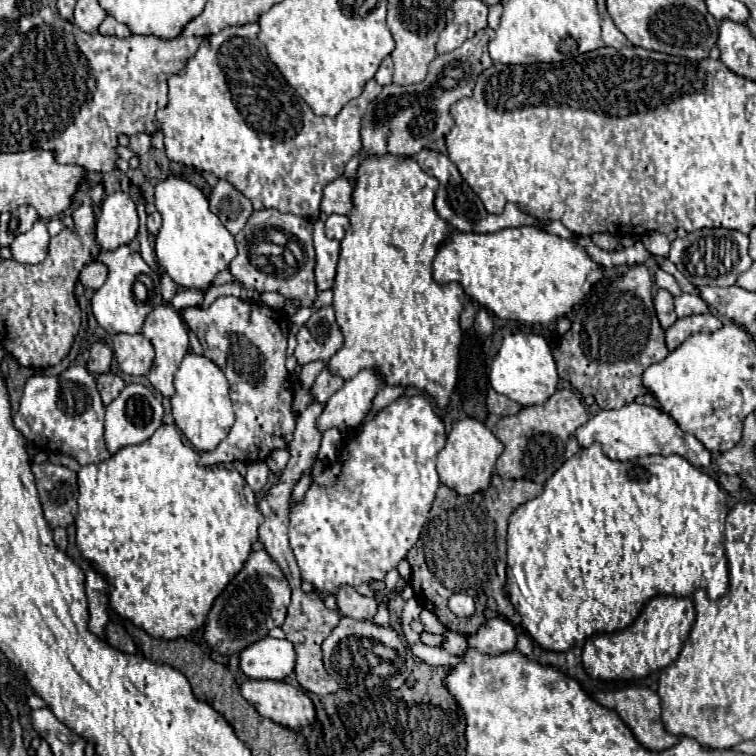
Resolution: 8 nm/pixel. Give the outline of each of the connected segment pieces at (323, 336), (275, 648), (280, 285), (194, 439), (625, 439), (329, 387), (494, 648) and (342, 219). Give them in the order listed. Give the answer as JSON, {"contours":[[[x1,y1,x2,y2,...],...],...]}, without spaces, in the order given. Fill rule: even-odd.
{"contours":[[[331,304,311,314,311,318,299,328,297,342,295,358,301,366,313,360,327,362,343,346,343,334]],[[265,636,241,652,241,670,249,678,283,680,295,668,295,650,289,640]],[[257,210,247,220,245,228,235,236,237,242,237,258,229,264,229,272,233,274,235,282,243,284,247,290,255,292,279,292,285,300,291,300,293,304,305,308,313,306,317,298,317,284,315,284,315,252,313,252,313,224,311,220,295,214,283,214,279,210],[271,230,279,230,285,240,297,240,297,252,287,252,287,262,283,258,285,244,275,244,267,240,267,234]],[[189,350,175,374,175,394,171,398,171,412,175,426,181,428,185,438,195,446,195,450,215,448,229,432,235,422,233,406,229,400,229,384,221,368,209,358]],[[627,404,619,410,601,410,595,414,587,424,583,424,577,430,577,442,579,446,591,446,593,442,601,442,603,452,611,460,631,460,639,456,683,456,687,458,693,466,697,468,709,468,711,464,711,452,695,438,685,434,665,412,661,412,655,406,645,406,645,404]],[[325,366,323,372,317,376,315,384,311,386,311,394,313,394,313,400,317,402,327,402,341,386,343,386,343,378,337,376,337,374,331,374,329,368]],[[491,618,475,636,467,638,467,644,483,654,503,654,515,650,517,632,507,618]],[[331,214,331,216,325,220,325,232,327,232,327,236,329,236,329,238,343,240,345,230,347,230,347,224,349,224,349,218,347,218,347,216]]]}

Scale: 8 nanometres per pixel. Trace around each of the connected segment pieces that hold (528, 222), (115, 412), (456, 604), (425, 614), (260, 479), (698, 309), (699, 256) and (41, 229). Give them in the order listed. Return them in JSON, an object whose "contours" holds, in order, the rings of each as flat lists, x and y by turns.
{"contours":[[[421,150,419,154,413,156,419,166,435,176,439,180,439,190,435,194,435,208,437,208,437,214,447,220,455,230,459,232,479,232,479,234,493,234,493,232,499,232,503,228,517,228,517,226,533,226,535,224,535,218,533,216,527,216,525,212,519,212,519,208,515,208,515,204,507,204,505,212,503,214,489,214,483,206,483,202,479,200,479,196,465,184,465,180,461,178,457,166,441,152,435,152,435,150]],[[127,384,123,392,105,408,105,442,109,452,117,452,129,444,145,442,163,422,163,404,157,400,155,392,143,384]],[[459,592,459,594,451,596,449,608,451,608,457,616,473,616,473,612,475,612,475,602,473,602,471,596]],[[427,608,421,610,419,620,423,622,423,626,425,626,427,632,433,632,433,634,443,634,443,632,445,632,445,626,439,622,439,618,437,618,433,612,429,612]],[[251,462,251,464,247,466,247,476,245,476,245,480,247,480,247,484,249,484,257,494,263,492,263,488,265,488,265,484,267,484,267,476,269,476,269,470,267,470,267,464,265,464,265,462]],[[681,294,681,296,675,296,675,312,679,318,685,318,685,316,693,316,693,314,705,314,705,312,709,312,709,308,699,296]],[[703,228,691,232,687,238,677,238,671,244,669,260,685,278,689,278,697,286,733,286,737,282,737,276,753,264,747,254,747,246,749,238,737,230]],[[37,220,29,232,23,232,13,240,11,252,13,258,21,264,39,264,47,256,47,246,49,246,47,224,43,220]]]}

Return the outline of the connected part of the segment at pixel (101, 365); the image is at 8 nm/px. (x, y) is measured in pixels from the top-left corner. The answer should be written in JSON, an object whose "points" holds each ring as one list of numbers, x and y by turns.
{"points":[[99,340,91,344,91,358,87,360,87,370,91,374,105,374,111,366,113,350,107,344,107,340]]}

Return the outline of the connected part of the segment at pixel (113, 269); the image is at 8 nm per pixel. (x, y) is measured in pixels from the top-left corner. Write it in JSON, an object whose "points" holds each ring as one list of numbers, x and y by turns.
{"points":[[119,246,117,250,101,252,99,260,109,268,105,284,93,294,91,308,101,328,109,334,137,334,143,326,145,316,153,310,153,306,163,304,161,288,159,288,159,274,153,272,139,252,131,250,129,246]]}

